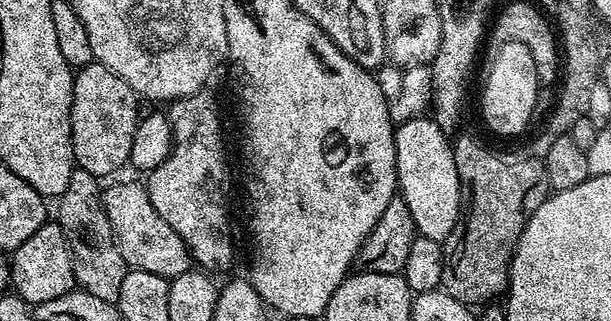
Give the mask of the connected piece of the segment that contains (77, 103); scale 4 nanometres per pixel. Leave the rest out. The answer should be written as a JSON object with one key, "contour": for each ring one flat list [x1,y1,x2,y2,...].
{"contour":[[95,62,79,69,72,78,70,114,75,167,97,178,114,175,130,161,130,146,134,146,134,130,140,117,136,91,114,70]]}

